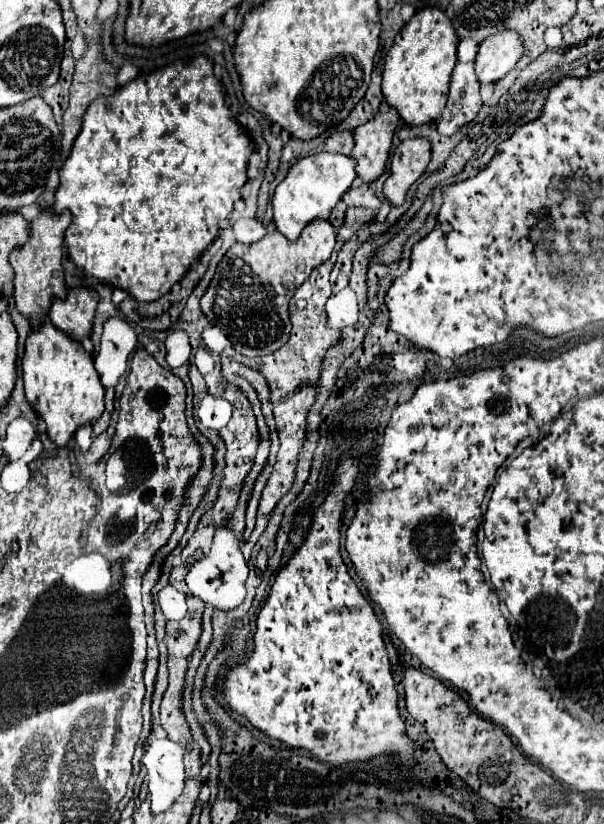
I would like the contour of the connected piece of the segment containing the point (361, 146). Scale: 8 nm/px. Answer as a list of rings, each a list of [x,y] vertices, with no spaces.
[[[390,106],[354,130],[356,146],[352,150],[352,158],[356,160],[356,172],[364,182],[374,182],[384,174],[398,120],[398,110]]]

